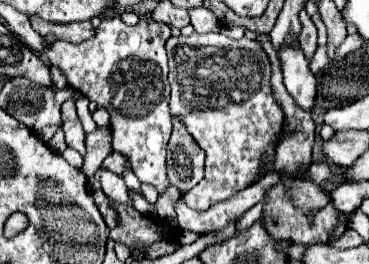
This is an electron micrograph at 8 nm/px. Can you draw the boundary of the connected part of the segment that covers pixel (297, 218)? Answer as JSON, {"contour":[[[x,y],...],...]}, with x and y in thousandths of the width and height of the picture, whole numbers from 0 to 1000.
{"contour":[[[743,697],[743,712],[732,712],[732,727],[721,727],[721,742],[715,742],[710,833],[715,833],[721,879],[732,879],[732,894],[743,909],[780,909],[791,924],[840,932],[840,924],[873,924],[889,909],[889,894],[905,871],[905,848],[916,841],[916,811],[905,795],[905,773],[889,773],[883,788],[862,795],[851,826],[835,826],[786,773],[786,750],[775,742],[775,712],[764,697]]]}

